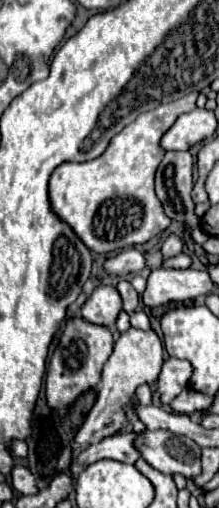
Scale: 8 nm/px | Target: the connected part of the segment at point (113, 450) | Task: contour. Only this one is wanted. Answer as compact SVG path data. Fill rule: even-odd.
M121 433L117 437L107 437L95 445L89 445L87 449L83 449L75 461L71 463L69 469L69 477L75 483L79 473L89 467L91 463L99 461L99 459L113 459L113 461L121 461L121 463L135 463L139 459L139 451L133 445L135 433Z

